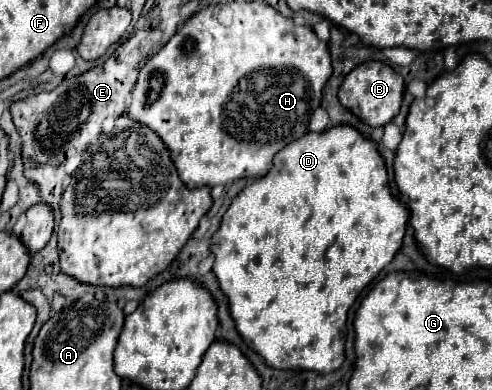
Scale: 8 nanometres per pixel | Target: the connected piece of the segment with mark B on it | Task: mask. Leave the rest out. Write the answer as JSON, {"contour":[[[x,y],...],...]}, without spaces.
{"contour":[[[367,61],[355,67],[345,77],[343,85],[339,87],[339,103],[345,109],[349,109],[353,115],[357,115],[363,123],[371,127],[383,127],[399,113],[403,91],[405,91],[405,83],[401,75],[397,75],[389,65],[381,61]]]}

